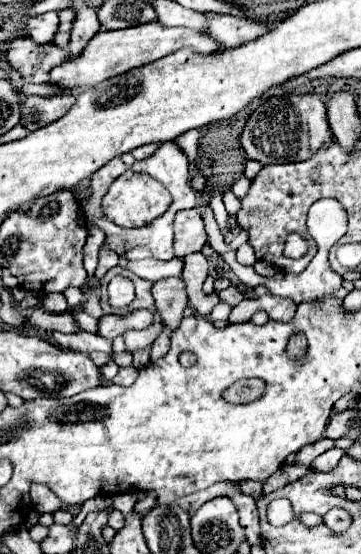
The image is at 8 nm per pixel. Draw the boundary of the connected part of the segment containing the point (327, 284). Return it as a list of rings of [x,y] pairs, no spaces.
[[[315,255],[303,273],[291,275],[277,271],[271,277],[261,277],[261,285],[265,285],[271,295],[289,297],[299,305],[335,293],[343,285],[343,279],[329,269],[327,255]]]

